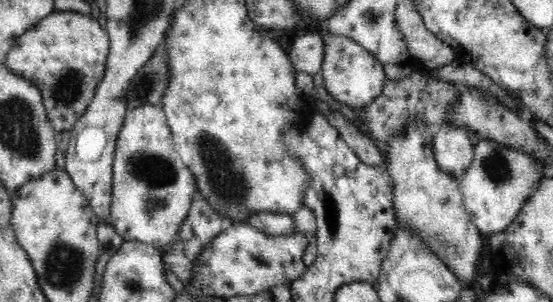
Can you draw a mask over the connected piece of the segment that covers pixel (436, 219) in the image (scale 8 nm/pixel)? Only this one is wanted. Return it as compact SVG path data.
M415 119L404 130L406 130L404 135L393 137L388 144L381 148L384 153L386 170L392 180L393 210L396 222L404 224L406 228L412 228L420 236L421 242L433 250L435 256L447 265L447 268L461 281L461 284L467 286L476 280L480 270L481 251L483 250L482 232L471 221L469 213L465 210L458 179L447 175L437 167L437 161L433 155L434 137L431 132L427 131L427 125L419 123L419 120Z

